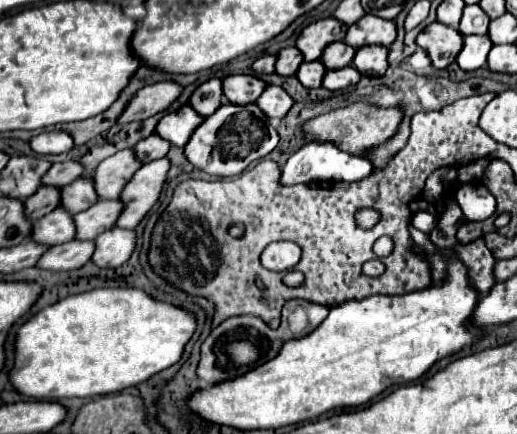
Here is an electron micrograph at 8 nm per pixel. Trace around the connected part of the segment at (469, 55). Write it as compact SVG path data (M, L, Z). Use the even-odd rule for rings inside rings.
M479 35L479 37L465 37L463 39L463 49L457 57L457 65L463 71L475 71L485 65L487 55L491 51L493 43L489 35Z

